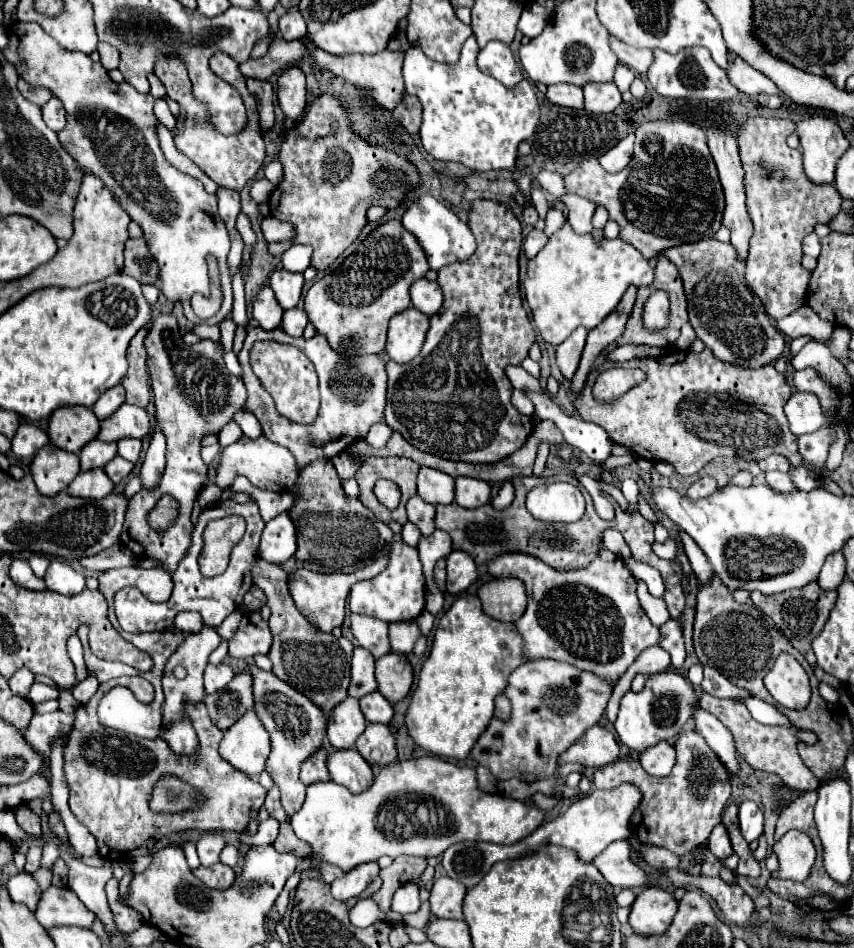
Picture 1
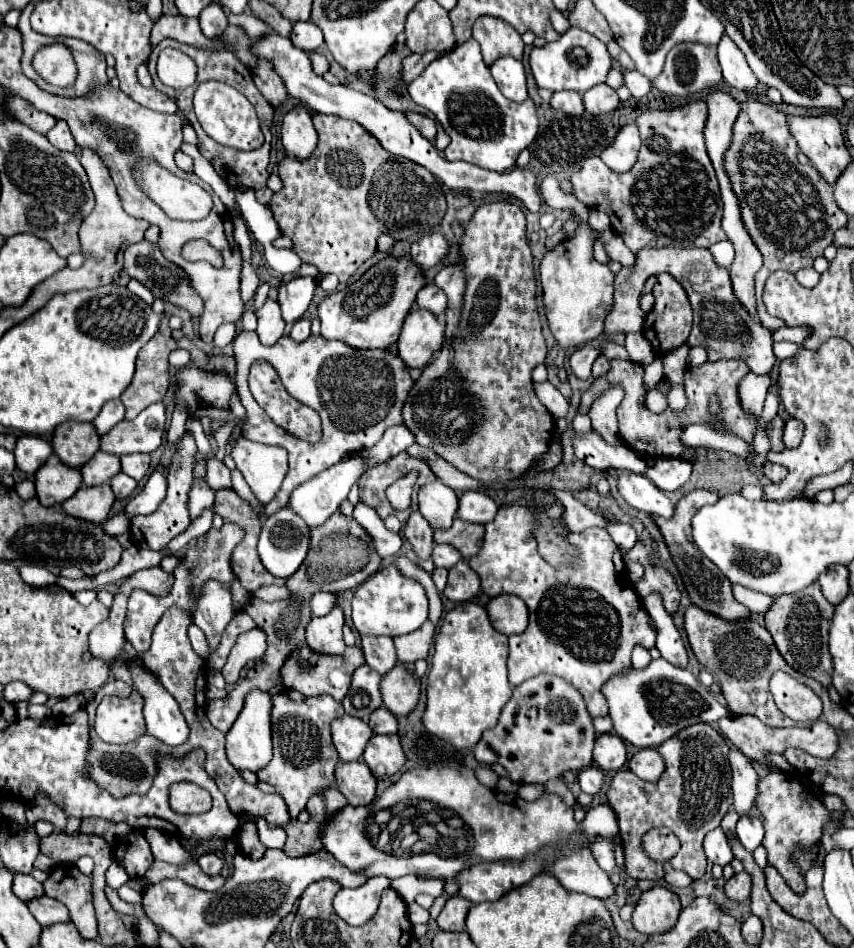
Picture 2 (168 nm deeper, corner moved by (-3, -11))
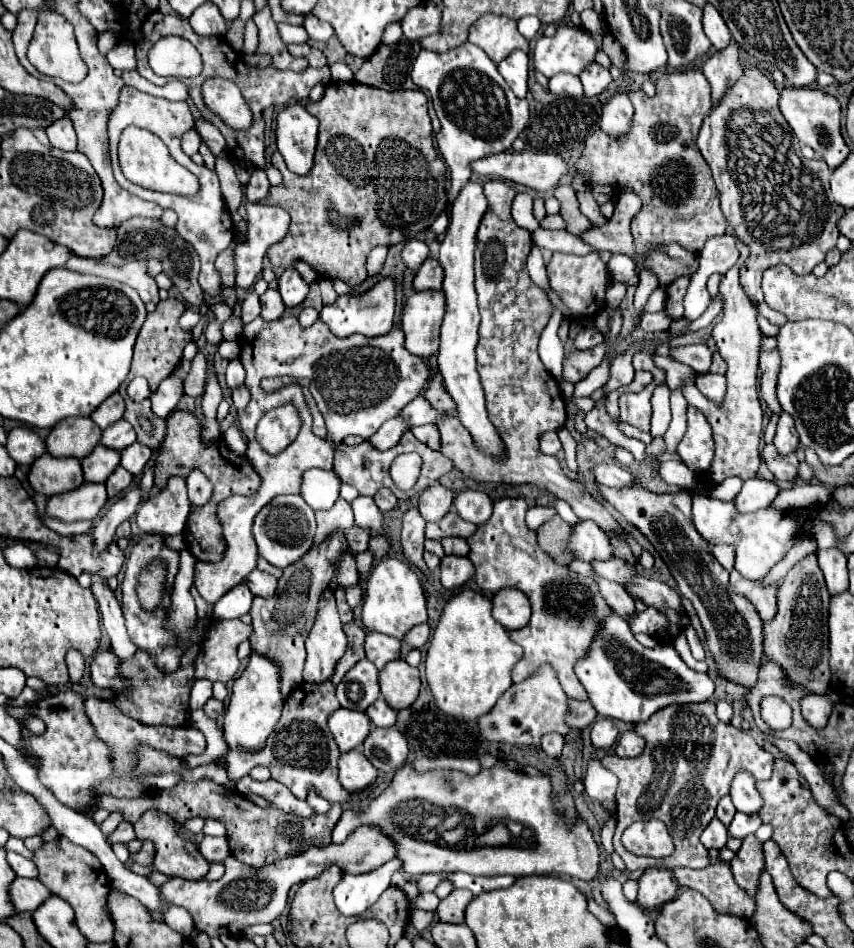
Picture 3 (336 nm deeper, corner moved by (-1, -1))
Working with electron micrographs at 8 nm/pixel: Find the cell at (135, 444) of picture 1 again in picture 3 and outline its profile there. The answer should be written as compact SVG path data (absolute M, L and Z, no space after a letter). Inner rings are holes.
M135 442L135 444L131 444L129 448L121 450L121 466L123 466L127 472L131 472L133 476L139 476L139 474L145 470L145 466L149 464L151 454L153 454L151 448Z

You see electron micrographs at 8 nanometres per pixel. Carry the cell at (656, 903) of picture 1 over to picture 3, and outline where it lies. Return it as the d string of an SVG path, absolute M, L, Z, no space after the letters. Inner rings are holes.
M647 868L639 878L637 902L651 910L667 904L677 894L677 880L669 868Z

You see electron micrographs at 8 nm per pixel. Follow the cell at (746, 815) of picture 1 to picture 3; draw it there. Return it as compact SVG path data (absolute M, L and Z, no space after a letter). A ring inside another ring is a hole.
M737 812L731 820L727 832L731 838L747 838L749 834L755 834L755 830L761 826L761 818L757 814L741 814Z

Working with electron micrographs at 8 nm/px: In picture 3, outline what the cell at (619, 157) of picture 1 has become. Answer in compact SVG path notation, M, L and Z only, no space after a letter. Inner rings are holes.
M615 94L605 106L603 106L603 114L601 114L601 128L609 134L609 136L623 136L629 130L633 118L633 106L629 96L623 94Z

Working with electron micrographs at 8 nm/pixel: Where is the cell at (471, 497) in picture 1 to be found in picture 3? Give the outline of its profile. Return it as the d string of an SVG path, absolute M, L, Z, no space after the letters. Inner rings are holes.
M463 490L463 492L457 494L453 506L455 506L455 512L463 520L481 526L481 524L485 524L491 518L491 506L493 506L493 502L491 502L491 498L485 492Z

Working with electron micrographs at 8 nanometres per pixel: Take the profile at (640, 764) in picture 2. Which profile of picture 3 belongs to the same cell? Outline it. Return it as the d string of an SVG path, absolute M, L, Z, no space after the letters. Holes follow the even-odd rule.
M629 730L629 732L623 732L619 736L617 744L613 746L613 752L617 756L633 758L633 756L639 756L643 752L643 746L645 746L645 740L641 736L637 736L633 730Z

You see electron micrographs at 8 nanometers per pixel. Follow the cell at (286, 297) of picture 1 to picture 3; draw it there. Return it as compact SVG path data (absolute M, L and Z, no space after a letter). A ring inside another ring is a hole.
M289 268L279 278L279 292L285 306L293 308L305 300L305 296L309 294L309 286L303 282L301 274L295 268Z

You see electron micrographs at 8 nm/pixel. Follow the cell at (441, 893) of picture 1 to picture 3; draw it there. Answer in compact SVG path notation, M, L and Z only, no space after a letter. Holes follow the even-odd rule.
M453 890L445 900L441 900L437 908L437 916L441 922L451 924L463 924L465 920L465 908L475 896L469 890Z

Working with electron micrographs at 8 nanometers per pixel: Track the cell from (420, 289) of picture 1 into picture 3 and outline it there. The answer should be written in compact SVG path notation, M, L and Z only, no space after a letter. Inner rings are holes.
M427 258L413 278L415 290L441 290L443 268L437 258Z

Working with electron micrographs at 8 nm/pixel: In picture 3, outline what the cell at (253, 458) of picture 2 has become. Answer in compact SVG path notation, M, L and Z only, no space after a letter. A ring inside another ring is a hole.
M283 404L265 414L257 424L257 442L269 454L279 454L285 450L299 434L301 418L293 404Z

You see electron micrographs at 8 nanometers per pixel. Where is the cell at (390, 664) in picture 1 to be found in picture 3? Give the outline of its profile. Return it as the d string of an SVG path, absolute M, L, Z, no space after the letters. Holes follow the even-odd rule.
M393 660L379 672L379 686L383 698L395 708L409 708L419 694L419 670L405 660Z

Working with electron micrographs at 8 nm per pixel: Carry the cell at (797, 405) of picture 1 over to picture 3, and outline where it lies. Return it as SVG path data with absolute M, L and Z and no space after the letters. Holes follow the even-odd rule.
M783 412L781 418L779 418L779 424L777 424L777 434L775 434L775 448L779 454L791 454L797 450L797 444L799 444L799 436L797 436L797 430L795 430L795 424L793 424L793 418Z

